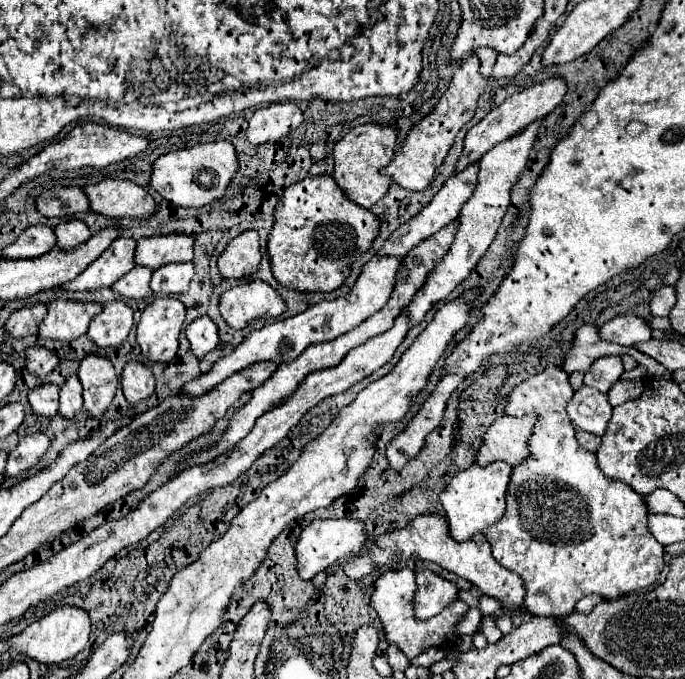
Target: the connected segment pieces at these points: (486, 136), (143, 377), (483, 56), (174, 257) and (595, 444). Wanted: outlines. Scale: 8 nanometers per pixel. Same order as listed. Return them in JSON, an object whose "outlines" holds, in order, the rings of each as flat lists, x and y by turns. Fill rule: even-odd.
{"outlines":[[[548,77,546,81,540,81,540,83,524,89,524,91,514,93,512,97,508,97,500,107,492,109,478,125,474,125,472,129,468,129,462,157,456,163,456,173,462,171,462,169,466,169,470,163,482,159,482,155,488,153,494,145,502,143,504,139,510,139,516,133,520,133,532,121,536,121,540,117,546,117,550,111,554,111,556,105,562,103,564,93,566,93,566,81,562,81,562,77]],[[130,361,122,371,122,391,126,401,134,407,154,395,154,377,142,363]],[[482,47,482,49,476,51,476,55,478,55,480,63,482,63,482,65,480,65,480,73,482,73,482,77,490,77,498,53,496,53,494,49,490,49,490,47]],[[164,235,140,239,134,251,134,265,148,267,152,271,168,263,192,261,194,239,188,235]],[[574,427,576,429,576,441,584,447,584,449,588,449,590,453,596,453,598,451,598,447,600,447,600,437,596,437,596,435,590,435,590,433,586,433,586,431,582,431,582,429,578,429,578,427]]]}

